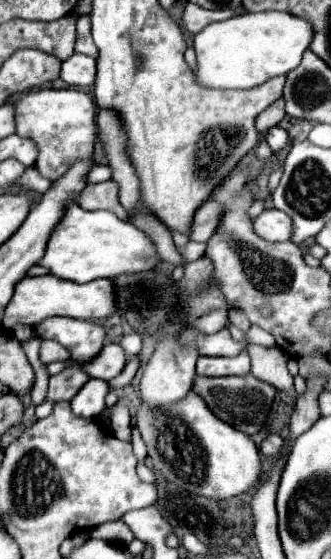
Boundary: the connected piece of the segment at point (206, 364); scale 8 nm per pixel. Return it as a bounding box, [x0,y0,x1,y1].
[196,350,250,376]

